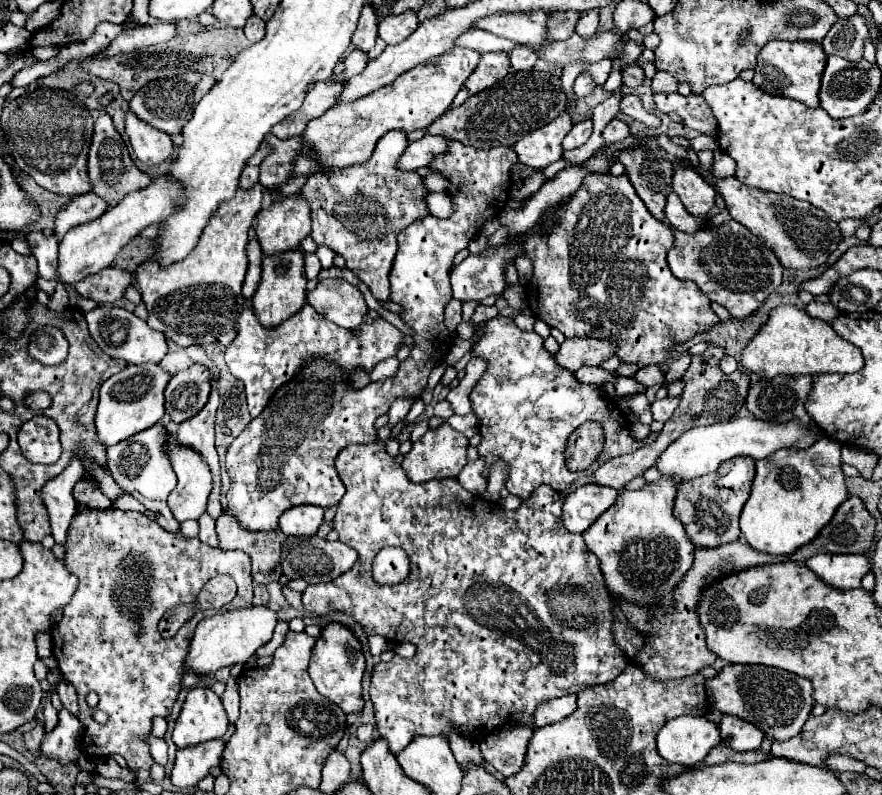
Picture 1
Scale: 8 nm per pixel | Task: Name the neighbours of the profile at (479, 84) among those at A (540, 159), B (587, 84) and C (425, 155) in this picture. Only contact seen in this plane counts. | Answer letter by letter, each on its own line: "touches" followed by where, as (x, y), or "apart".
A: apart
B: apart
C: apart

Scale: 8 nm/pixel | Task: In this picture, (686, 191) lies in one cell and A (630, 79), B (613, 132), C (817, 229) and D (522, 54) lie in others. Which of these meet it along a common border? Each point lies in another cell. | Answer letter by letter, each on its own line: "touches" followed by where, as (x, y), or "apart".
A: apart
B: apart
C: touches (705, 180)
D: apart

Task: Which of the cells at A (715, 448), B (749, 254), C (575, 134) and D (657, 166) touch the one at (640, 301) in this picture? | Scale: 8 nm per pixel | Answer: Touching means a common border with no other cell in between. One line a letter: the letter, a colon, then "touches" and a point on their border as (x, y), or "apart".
A: apart
B: touches (678, 277)
C: apart
D: touches (641, 199)

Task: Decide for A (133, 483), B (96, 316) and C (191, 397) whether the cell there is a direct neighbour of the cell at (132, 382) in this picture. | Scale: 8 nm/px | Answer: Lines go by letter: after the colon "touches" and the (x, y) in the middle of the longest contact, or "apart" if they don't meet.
A: touches (132, 435)
B: touches (147, 362)
C: touches (164, 395)

